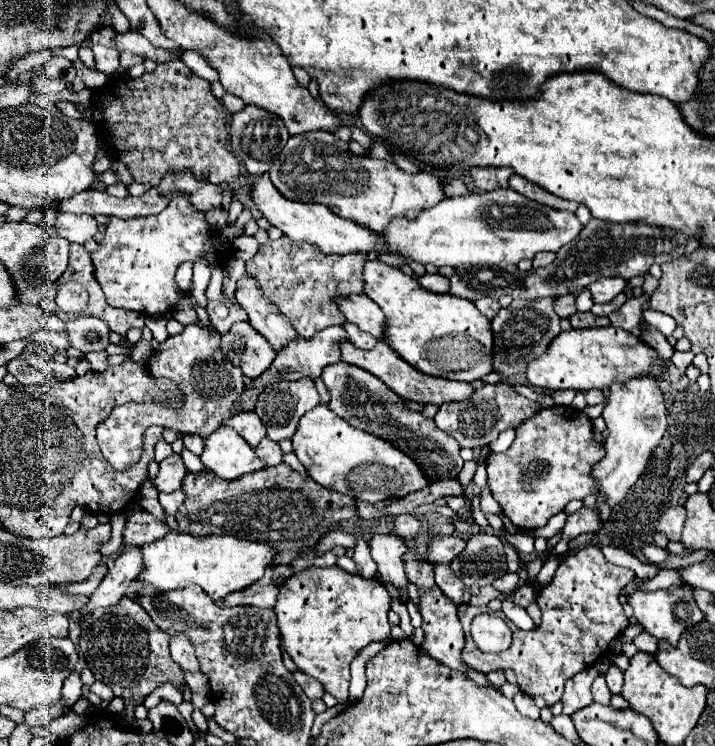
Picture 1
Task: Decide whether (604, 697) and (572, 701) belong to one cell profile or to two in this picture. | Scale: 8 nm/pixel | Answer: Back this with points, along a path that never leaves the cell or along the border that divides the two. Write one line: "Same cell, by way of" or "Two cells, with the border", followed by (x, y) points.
Two cells, with the border (594, 703), (591, 687), (594, 683), (594, 680), (601, 675)

